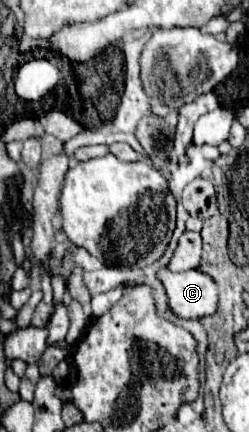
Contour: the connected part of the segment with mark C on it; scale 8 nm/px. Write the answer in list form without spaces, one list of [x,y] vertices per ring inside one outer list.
[[[161,269],[157,277],[165,285],[169,307],[179,317],[201,319],[217,311],[219,285],[215,285],[215,279],[207,277],[203,271],[189,269],[173,273],[169,269]]]

